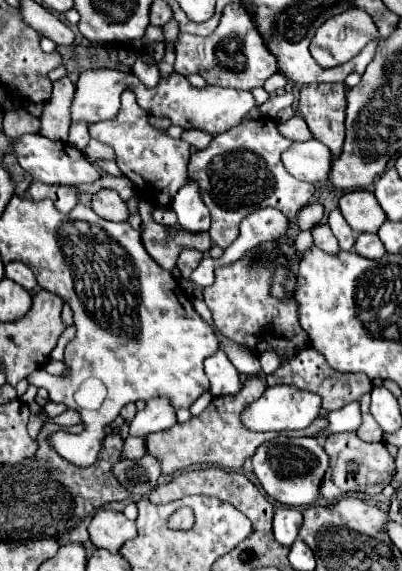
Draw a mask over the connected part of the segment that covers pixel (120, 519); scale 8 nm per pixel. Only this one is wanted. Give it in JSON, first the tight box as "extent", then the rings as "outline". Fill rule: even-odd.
{"extent":[89,509,137,553],"outline":[[[99,509],[89,525],[89,535],[95,547],[117,553],[125,541],[137,537],[137,527],[121,511]]]}

